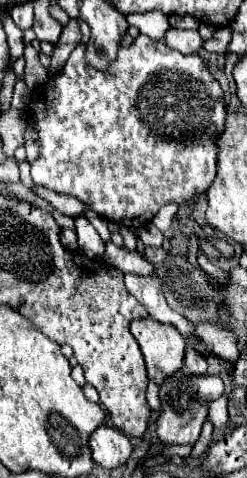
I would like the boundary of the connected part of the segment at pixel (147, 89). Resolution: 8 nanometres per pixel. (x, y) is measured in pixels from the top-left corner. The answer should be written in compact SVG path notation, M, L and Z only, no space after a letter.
M138 35L136 41L128 49L120 47L120 57L114 61L114 65L108 71L102 73L86 63L84 45L78 45L72 51L70 59L66 61L66 69L56 75L50 75L44 81L44 85L40 85L32 93L32 101L28 105L28 117L30 117L34 131L38 133L38 141L40 141L40 155L36 161L32 161L32 179L36 185L42 185L54 193L66 193L66 195L80 199L84 205L92 207L98 215L102 215L104 219L108 219L112 223L118 223L128 229L140 229L144 223L150 223L150 219L166 203L174 201L176 205L192 205L198 197L206 195L208 185L212 185L212 177L216 175L216 137L224 131L226 115L228 115L228 105L224 99L224 91L222 91L220 83L214 79L214 75L210 73L204 59L196 53L184 55L176 49L166 47L164 41L154 41L146 35Z

